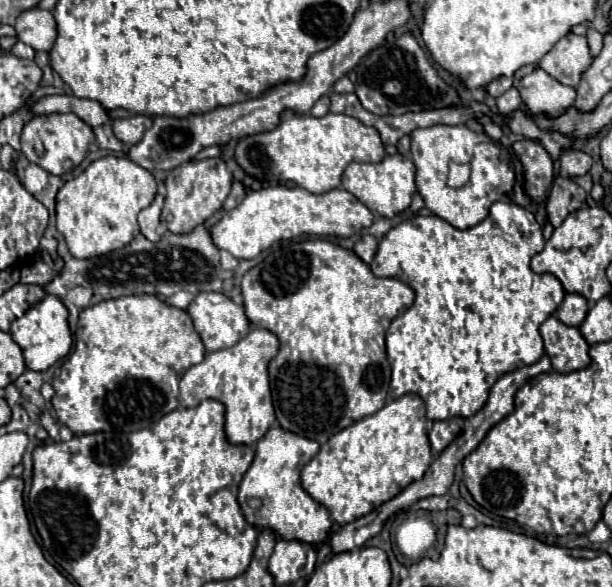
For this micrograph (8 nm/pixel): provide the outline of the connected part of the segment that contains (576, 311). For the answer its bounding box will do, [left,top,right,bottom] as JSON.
[555,294,589,326]

